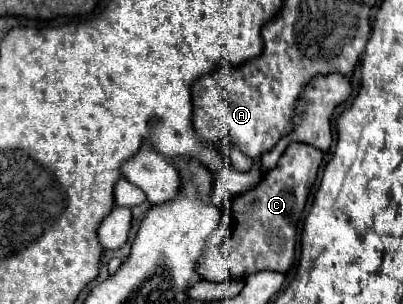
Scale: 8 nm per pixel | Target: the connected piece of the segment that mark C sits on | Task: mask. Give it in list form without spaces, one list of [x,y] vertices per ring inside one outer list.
[[[292,143],[278,165],[248,193],[234,199],[228,217],[230,225],[224,227],[216,241],[208,241],[204,255],[198,263],[198,273],[206,281],[242,279],[256,271],[288,271],[296,255],[296,229],[304,213],[310,189],[316,181],[322,163],[322,151],[306,143]]]

